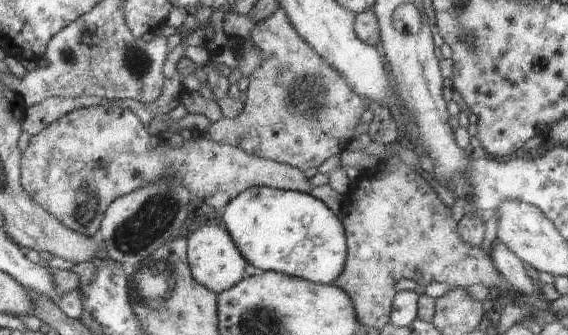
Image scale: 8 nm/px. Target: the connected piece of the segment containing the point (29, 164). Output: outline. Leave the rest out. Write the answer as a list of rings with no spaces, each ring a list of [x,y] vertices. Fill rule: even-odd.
[[[92,105],[74,109],[46,126],[39,135],[31,137],[28,148],[21,154],[21,185],[28,196],[64,226],[89,237],[98,236],[104,213],[114,200],[170,171],[181,174],[184,186],[191,192],[191,198],[198,197],[204,201],[218,190],[226,192],[233,199],[250,187],[272,187],[301,193],[311,191],[310,179],[299,168],[259,159],[238,147],[214,142],[206,136],[200,135],[183,149],[174,150],[167,133],[158,136],[150,134],[133,111],[118,106]]]

